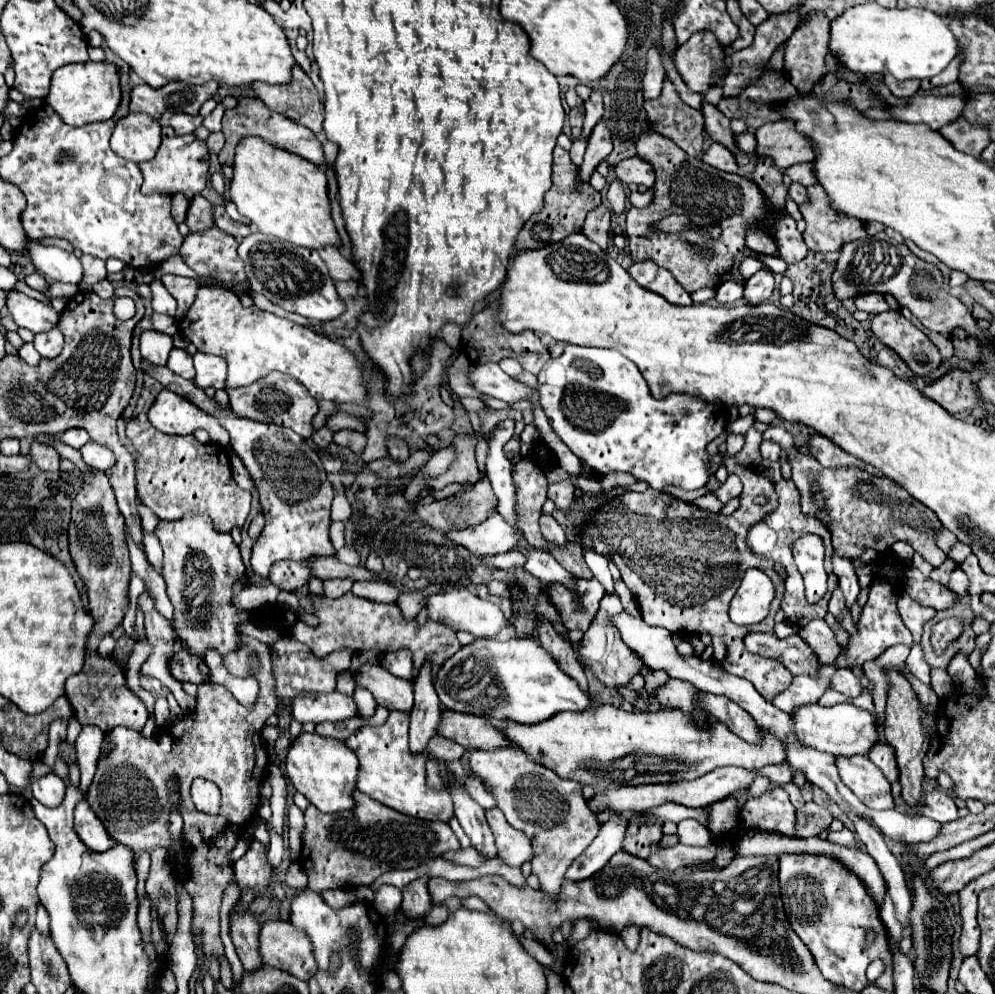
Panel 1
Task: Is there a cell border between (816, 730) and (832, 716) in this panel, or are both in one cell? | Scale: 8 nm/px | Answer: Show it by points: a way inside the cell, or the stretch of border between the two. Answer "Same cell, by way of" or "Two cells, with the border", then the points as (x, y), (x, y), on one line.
Same cell, by way of (824, 725)

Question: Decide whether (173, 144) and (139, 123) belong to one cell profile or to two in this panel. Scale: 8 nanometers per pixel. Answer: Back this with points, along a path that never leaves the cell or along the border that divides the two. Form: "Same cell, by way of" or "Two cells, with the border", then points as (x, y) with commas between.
Two cells, with the border (139, 164), (146, 161), (151, 161), (156, 156), (158, 147), (160, 146), (162, 140), (161, 132), (163, 128)

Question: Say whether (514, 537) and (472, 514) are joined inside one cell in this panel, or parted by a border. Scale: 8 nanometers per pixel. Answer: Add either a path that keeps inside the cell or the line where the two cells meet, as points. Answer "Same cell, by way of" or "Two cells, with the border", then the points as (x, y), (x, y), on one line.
Two cells, with the border (447, 532), (475, 527), (487, 521), (497, 512)

